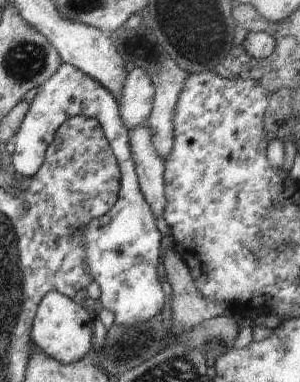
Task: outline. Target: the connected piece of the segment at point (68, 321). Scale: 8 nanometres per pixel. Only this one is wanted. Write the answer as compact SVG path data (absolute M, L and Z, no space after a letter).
M51 290L39 302L30 332L32 346L61 364L75 364L93 351L93 317L64 294Z

